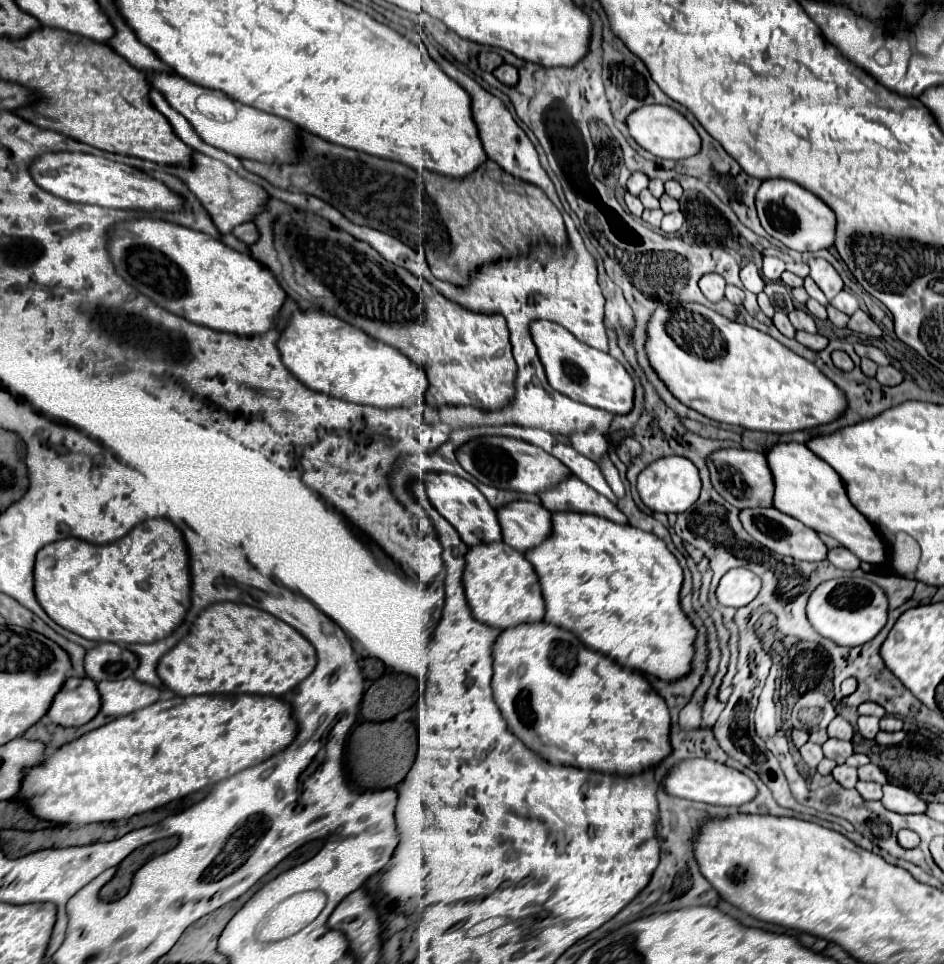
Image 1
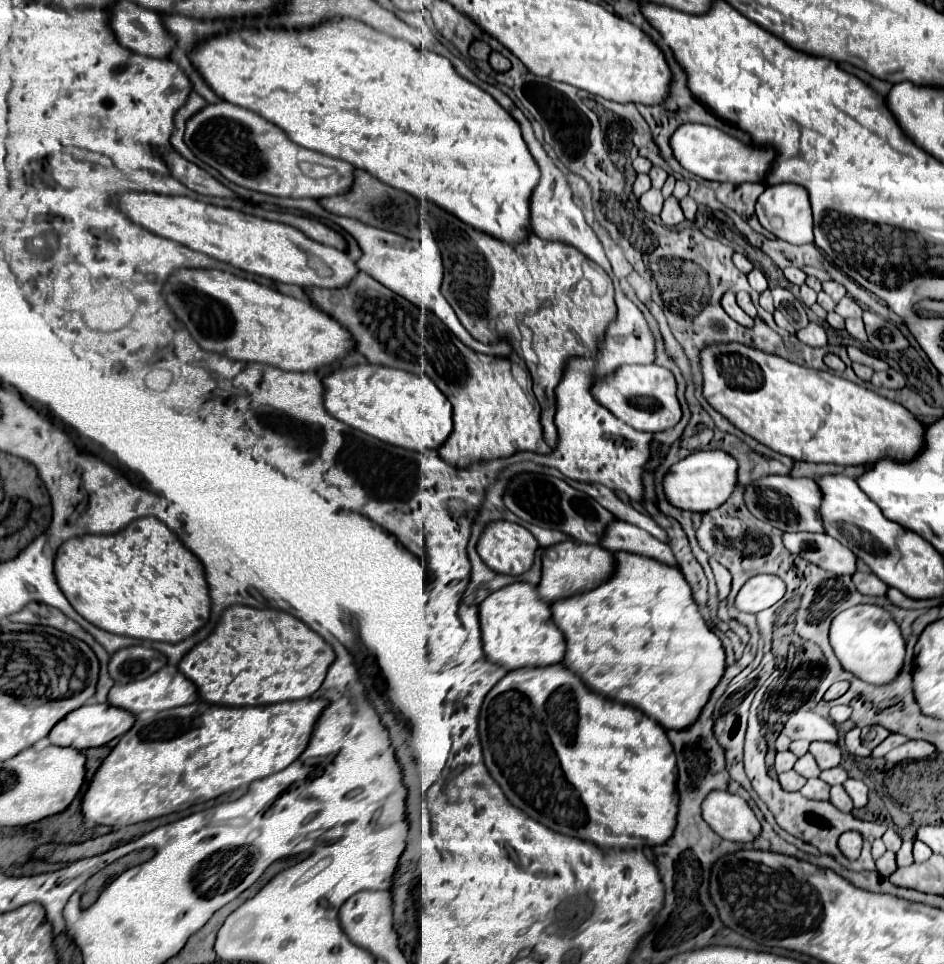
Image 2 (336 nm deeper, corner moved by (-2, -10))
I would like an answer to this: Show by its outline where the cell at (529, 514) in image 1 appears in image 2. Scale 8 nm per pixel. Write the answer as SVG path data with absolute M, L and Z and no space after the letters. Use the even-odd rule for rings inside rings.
M562 541L562 543L546 549L546 553L542 557L544 569L542 569L542 581L538 587L538 595L542 595L544 603L552 605L554 601L586 593L586 589L592 591L612 577L614 563L616 563L614 553L606 551L604 547L588 545L588 543L580 543L580 541Z

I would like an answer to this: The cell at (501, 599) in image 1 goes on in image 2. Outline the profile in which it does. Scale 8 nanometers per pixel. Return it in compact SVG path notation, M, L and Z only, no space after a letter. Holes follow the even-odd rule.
M512 583L490 595L480 605L480 629L486 659L506 667L508 671L564 661L564 635L562 631L558 631L550 607L546 607L546 603L538 597L538 589L534 585Z

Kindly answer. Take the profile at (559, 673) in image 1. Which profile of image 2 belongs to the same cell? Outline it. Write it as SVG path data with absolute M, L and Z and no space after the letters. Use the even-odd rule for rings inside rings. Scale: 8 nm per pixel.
M552 665L552 667L524 667L524 669L520 669L520 671L510 671L510 673L486 695L486 699L484 699L482 713L480 713L480 741L482 741L482 749L484 749L484 763L486 763L486 767L488 767L490 775L492 775L492 779L494 779L494 781L500 785L500 789L504 791L506 799L508 799L514 807L518 807L520 811L524 811L526 815L530 815L530 819L542 823L544 827L550 827L550 831L554 831L554 833L560 833L560 835L566 835L566 837L574 837L574 839L580 839L580 841L588 841L588 843L596 845L598 849L640 849L640 847L656 847L656 845L660 845L660 843L666 843L666 839L670 839L670 835L674 835L674 827L676 827L674 815L678 815L678 793L676 793L674 783L676 783L676 779L678 779L678 769L676 769L674 749L670 747L670 741L668 741L666 731L664 731L658 723L654 723L650 717L646 717L642 711L636 711L634 707L628 707L628 705L618 703L618 701L612 701L612 699L604 699L602 695L590 691L590 689L578 679L578 675L574 675L572 671L568 671L564 665Z

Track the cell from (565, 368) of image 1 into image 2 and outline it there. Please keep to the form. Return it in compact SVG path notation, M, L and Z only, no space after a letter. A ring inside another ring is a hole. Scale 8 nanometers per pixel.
M624 365L614 375L604 377L592 387L594 397L618 419L638 431L666 431L682 419L682 407L676 397L678 383L674 375L658 365Z

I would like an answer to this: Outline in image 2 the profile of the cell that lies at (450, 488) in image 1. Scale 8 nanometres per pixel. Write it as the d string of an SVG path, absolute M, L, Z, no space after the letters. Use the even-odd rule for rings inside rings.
M510 521L490 523L478 541L478 553L486 565L506 575L522 575L530 571L536 551L538 541L534 535Z

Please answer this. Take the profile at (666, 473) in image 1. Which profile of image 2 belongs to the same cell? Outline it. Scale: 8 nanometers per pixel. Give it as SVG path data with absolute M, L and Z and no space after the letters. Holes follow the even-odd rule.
M696 451L688 455L686 459L678 461L674 467L670 467L666 479L664 479L664 491L672 505L678 509L694 511L694 513L706 513L722 503L732 495L736 487L738 477L738 461L726 453L726 451Z

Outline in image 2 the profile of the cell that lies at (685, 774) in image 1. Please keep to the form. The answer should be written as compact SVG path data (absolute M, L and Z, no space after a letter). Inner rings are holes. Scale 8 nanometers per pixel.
M712 791L702 803L702 819L722 839L748 843L758 839L760 823L748 803L728 791Z

